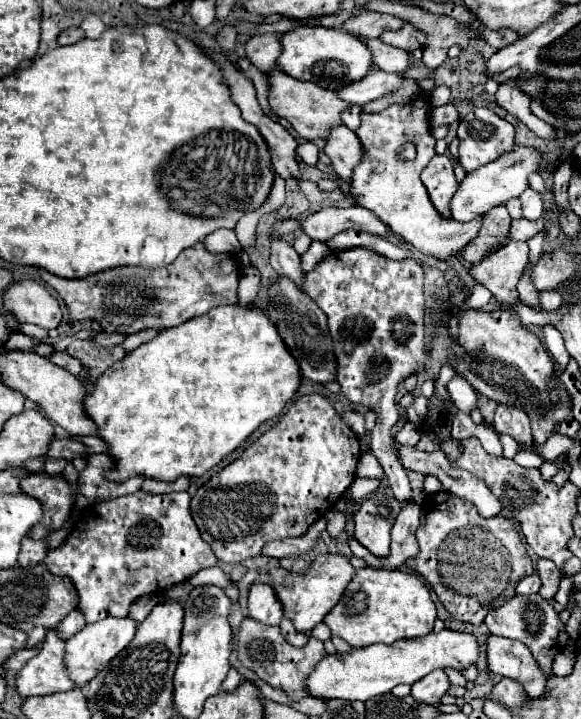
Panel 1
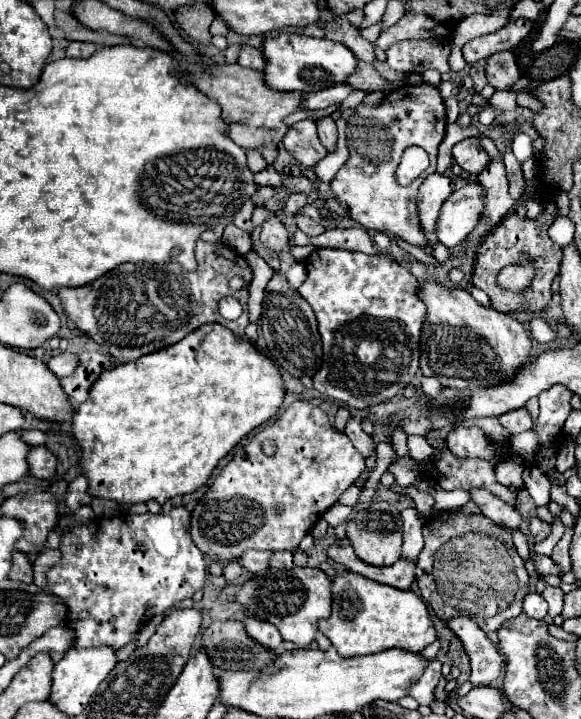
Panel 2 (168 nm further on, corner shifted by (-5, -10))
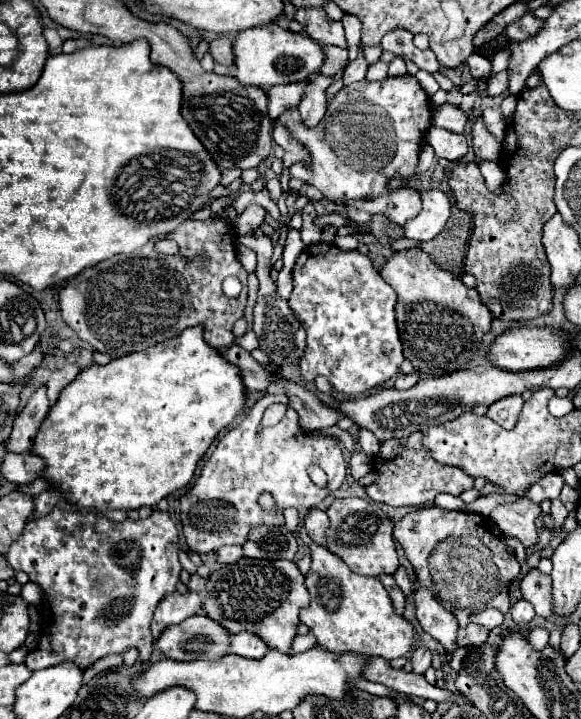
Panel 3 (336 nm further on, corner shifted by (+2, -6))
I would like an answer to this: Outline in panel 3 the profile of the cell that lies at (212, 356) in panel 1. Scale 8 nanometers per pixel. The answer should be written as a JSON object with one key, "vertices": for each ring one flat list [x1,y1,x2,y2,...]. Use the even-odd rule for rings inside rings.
{"vertices":[[197,325,197,327,189,327,185,329,181,335,173,337,173,339,167,339,165,343,159,343,159,345,153,345,145,351,137,351,137,353,131,353,131,355,125,355,125,357,119,357,119,359,113,359,109,361,107,365,89,365,85,367,73,383,69,383,63,391,61,391,61,397,59,401,55,403,55,407,49,409,49,415,45,417,45,421,41,423,39,427,39,433,35,437,35,445,33,445,33,453,41,455,45,459,45,477,51,481,51,485,57,485,65,499,69,503,75,503,79,505,81,509,99,509,99,511,107,511,107,509,139,509,143,505,147,507,153,507,157,505,163,497,167,497,169,493,185,487,191,483,193,475,195,475,195,469,197,469,197,463,199,459,205,455,205,451,211,447,211,443,215,441,215,437,219,435,219,431,227,425,231,425,239,413,245,411,245,405,247,405,247,389,245,389,245,383,243,383,243,377,241,377,241,371,235,363,229,363,217,349,213,349,205,337,203,337,203,327]]}

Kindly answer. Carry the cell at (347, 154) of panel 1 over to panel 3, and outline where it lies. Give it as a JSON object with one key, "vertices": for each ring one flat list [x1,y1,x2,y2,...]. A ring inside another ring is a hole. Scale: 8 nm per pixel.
{"vertices":[[315,75,309,79,309,91,305,91,305,99,299,103,299,113,301,119,305,121,307,127,317,127,327,111,327,99,325,99,325,89,333,83,331,77,325,75]]}

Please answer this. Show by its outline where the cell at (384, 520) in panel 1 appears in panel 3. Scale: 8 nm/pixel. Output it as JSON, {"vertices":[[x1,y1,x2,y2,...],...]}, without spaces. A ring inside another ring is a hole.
{"vertices":[[335,499,331,507,327,509,327,515,331,519,331,525,327,529,327,549,339,555,351,571,361,575,381,575,391,573,399,567,397,549,393,541,393,519,381,511,381,507,369,499]]}

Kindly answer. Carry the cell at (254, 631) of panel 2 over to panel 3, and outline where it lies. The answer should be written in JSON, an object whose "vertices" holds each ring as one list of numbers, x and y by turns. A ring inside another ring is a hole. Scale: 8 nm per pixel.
{"vertices":[[241,631,241,633,231,637,231,653,235,653,235,655,259,659,265,655,265,651,269,651,267,643,251,631]]}

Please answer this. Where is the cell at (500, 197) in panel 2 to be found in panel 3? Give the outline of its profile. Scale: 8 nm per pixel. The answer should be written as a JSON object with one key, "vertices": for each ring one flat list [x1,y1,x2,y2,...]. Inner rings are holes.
{"vertices":[[481,117,473,123,471,133,473,133,473,151,475,151,475,157,481,159,481,161,497,161,499,155,501,155,501,145,485,129,485,123,483,123]]}

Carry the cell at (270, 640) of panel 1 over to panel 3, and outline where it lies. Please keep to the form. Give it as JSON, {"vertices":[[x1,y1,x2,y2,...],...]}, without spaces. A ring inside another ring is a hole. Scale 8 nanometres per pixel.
{"vertices":[[193,615,185,619,185,623,163,631,155,647,165,653,165,657,175,661,211,661,229,653,231,633,207,615]]}

